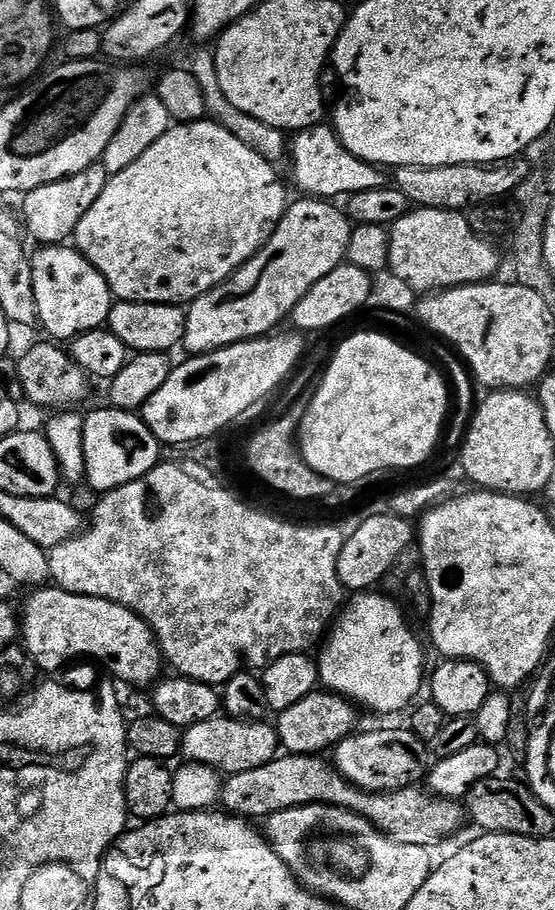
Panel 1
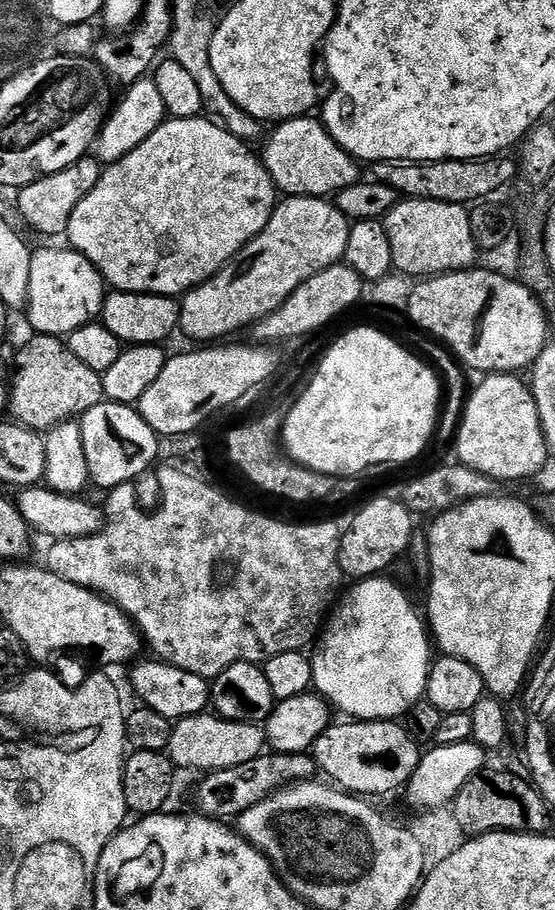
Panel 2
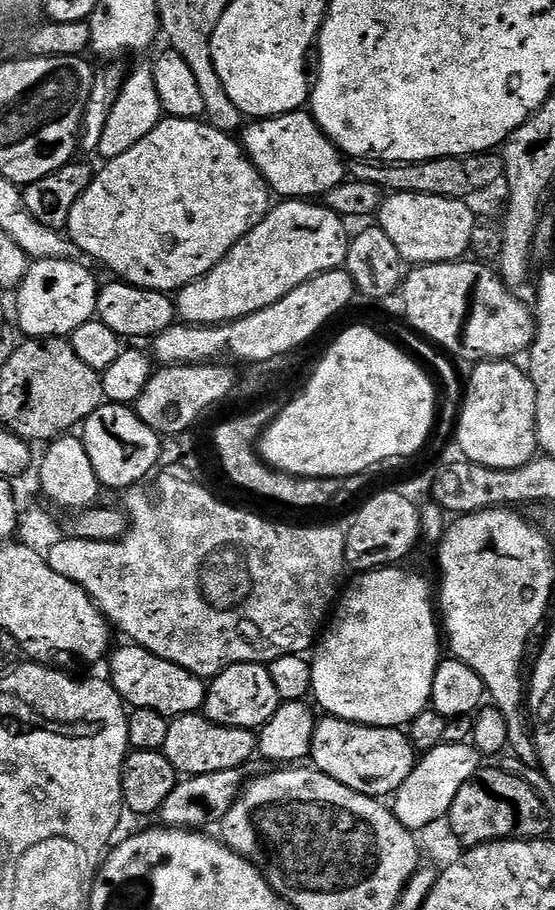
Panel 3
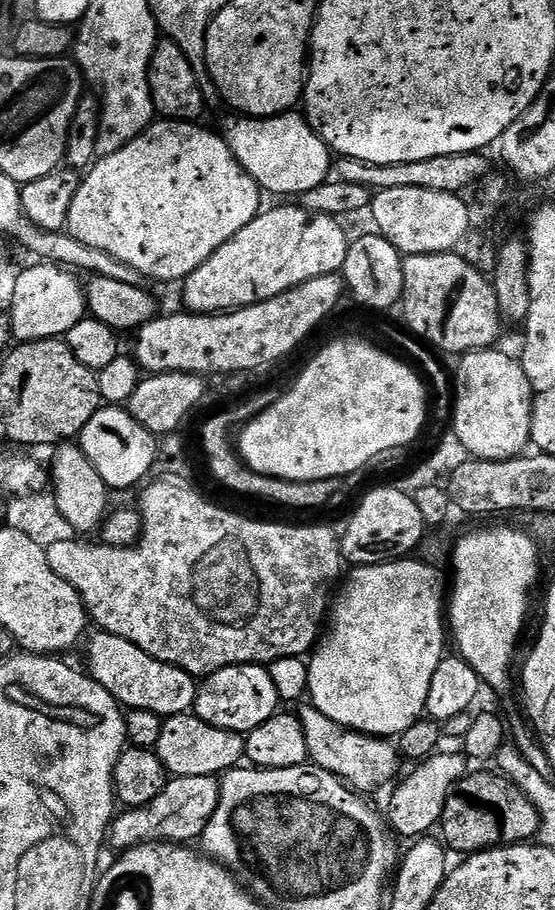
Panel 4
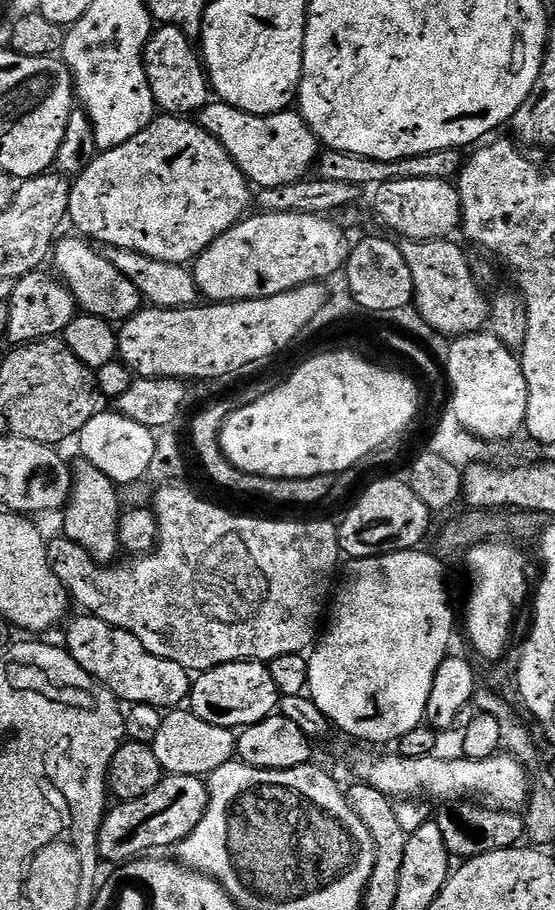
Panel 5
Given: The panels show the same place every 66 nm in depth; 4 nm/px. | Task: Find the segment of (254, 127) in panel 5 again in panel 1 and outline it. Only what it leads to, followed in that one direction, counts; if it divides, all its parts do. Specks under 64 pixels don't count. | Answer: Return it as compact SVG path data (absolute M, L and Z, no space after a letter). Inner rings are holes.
M320 122L311 128L295 133L290 140L290 160L292 156L292 180L308 198L347 198L362 190L385 187L386 176L375 164L368 164L362 158L350 154L338 137L336 129Z

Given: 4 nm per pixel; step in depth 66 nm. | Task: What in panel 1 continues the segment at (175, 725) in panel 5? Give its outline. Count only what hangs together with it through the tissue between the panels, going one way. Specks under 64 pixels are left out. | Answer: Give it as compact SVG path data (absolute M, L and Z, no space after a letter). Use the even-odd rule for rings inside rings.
M217 714L211 720L203 720L183 729L180 737L180 752L185 761L202 763L224 774L254 770L276 759L278 741L276 729L271 723L259 724L256 718L233 718Z

